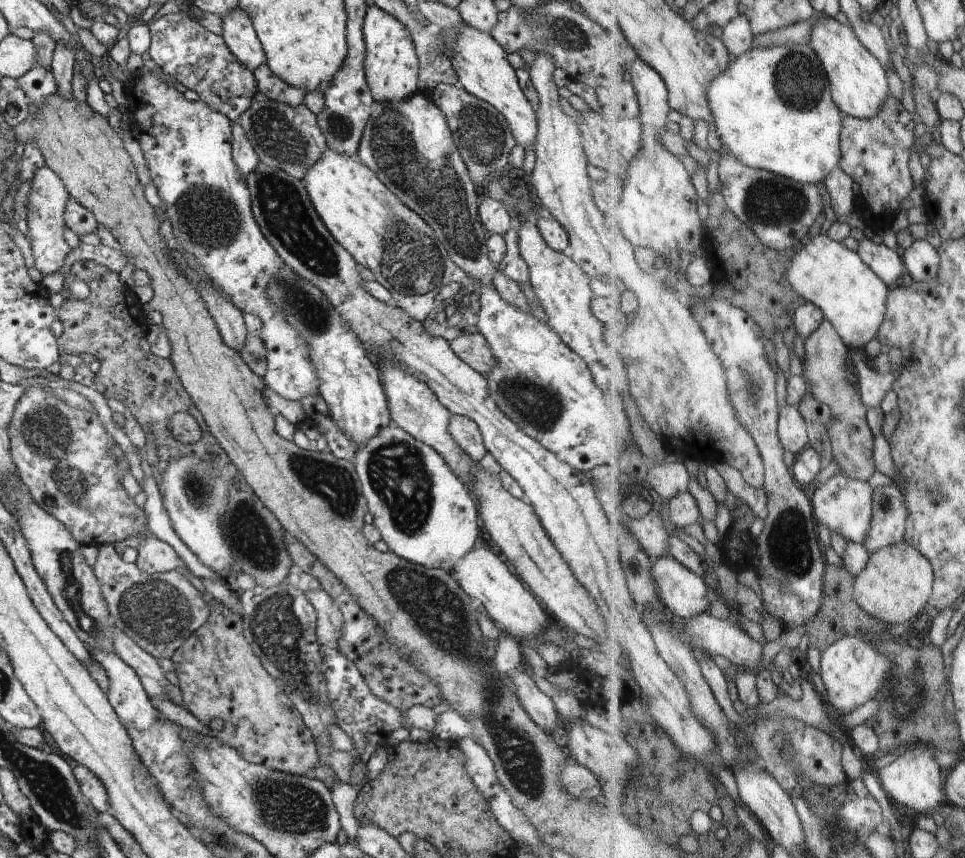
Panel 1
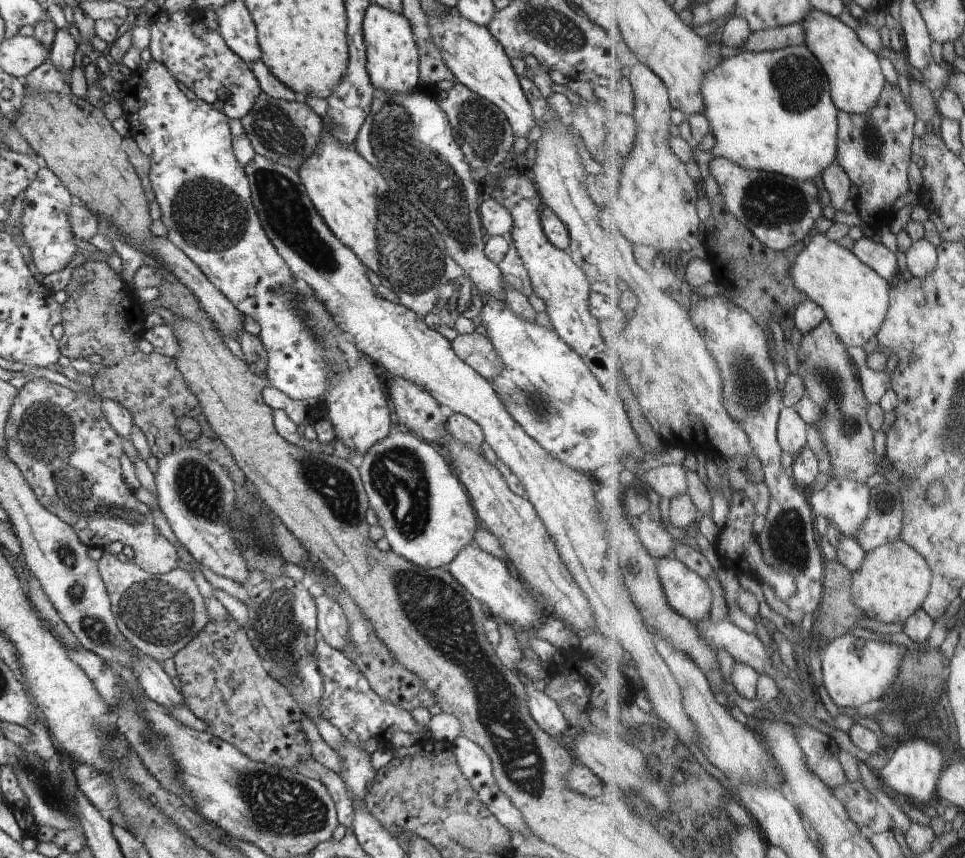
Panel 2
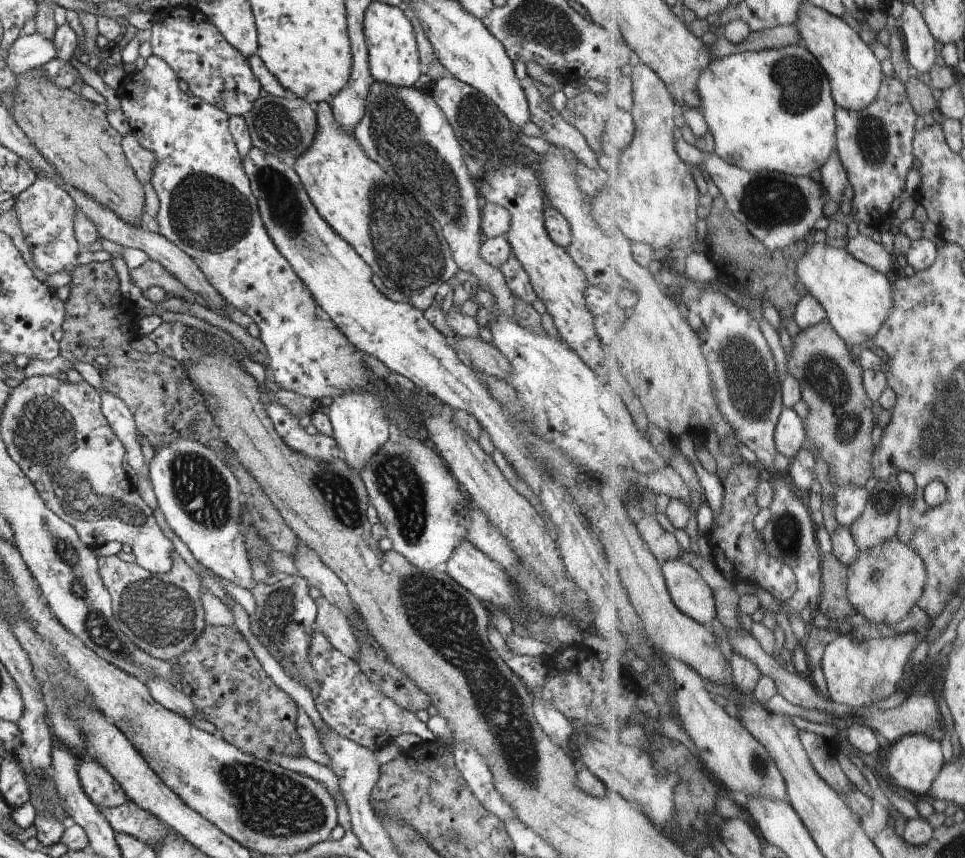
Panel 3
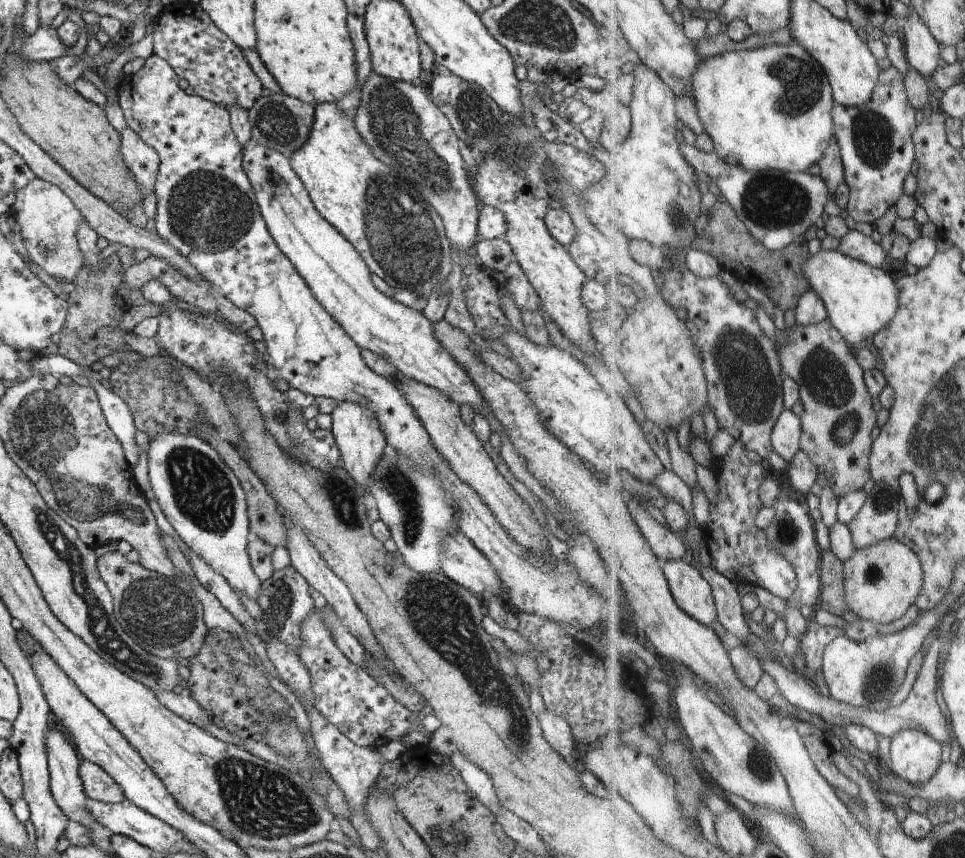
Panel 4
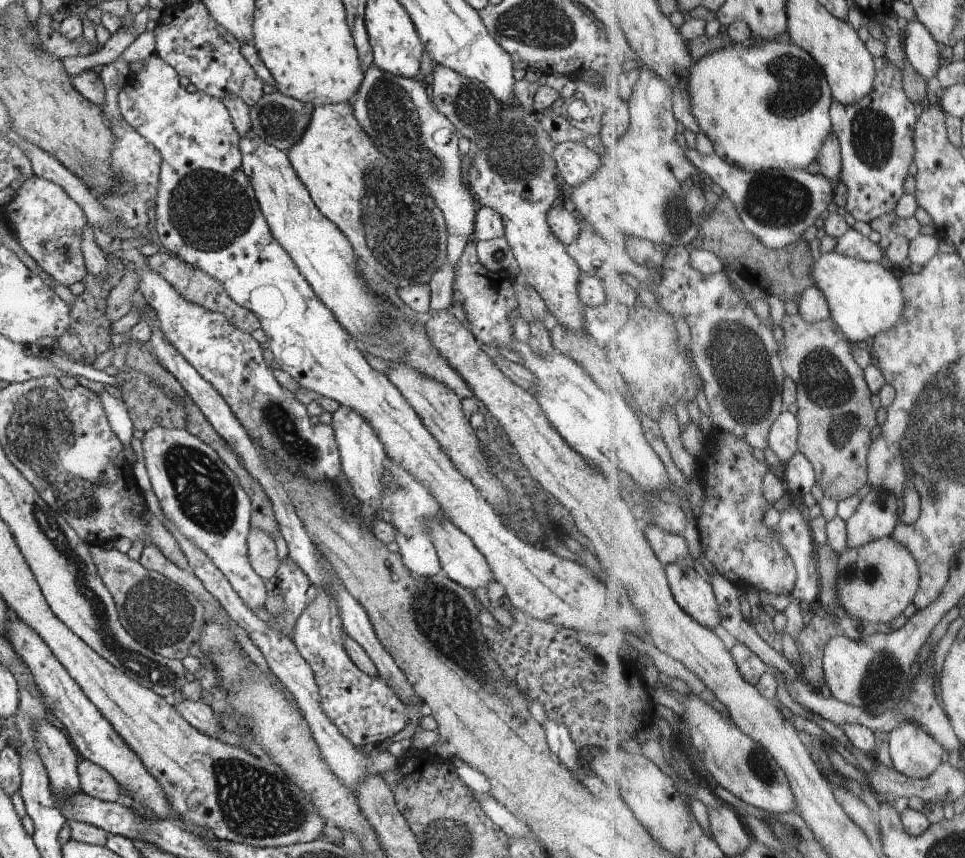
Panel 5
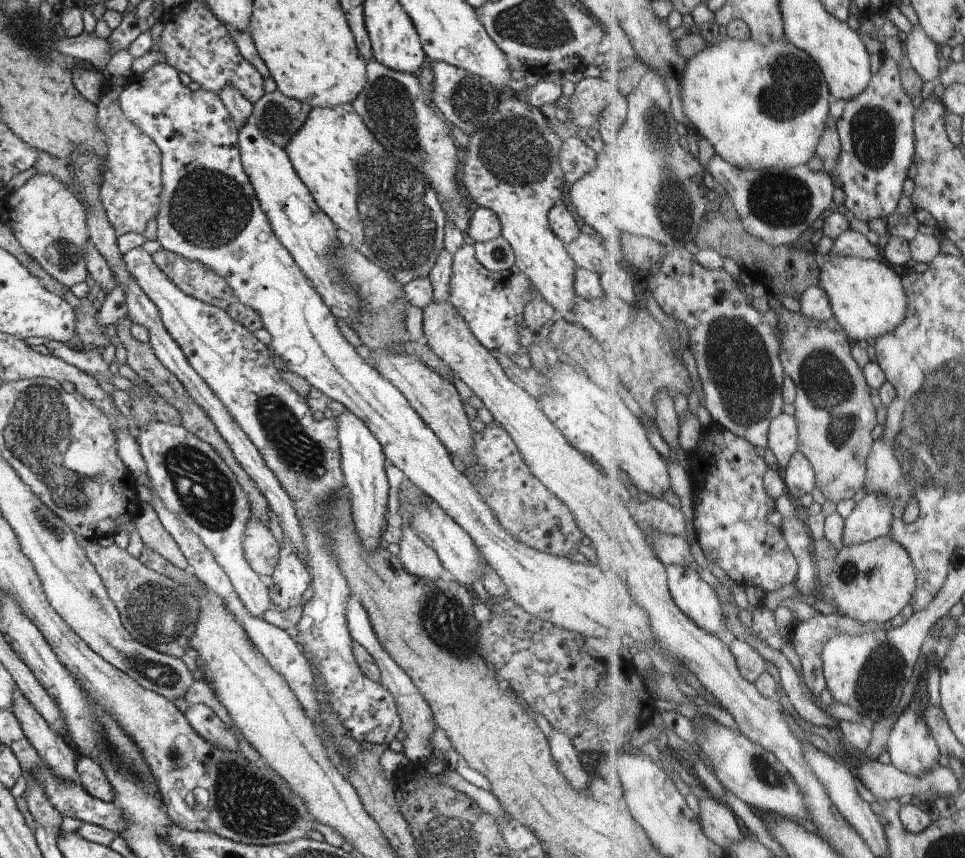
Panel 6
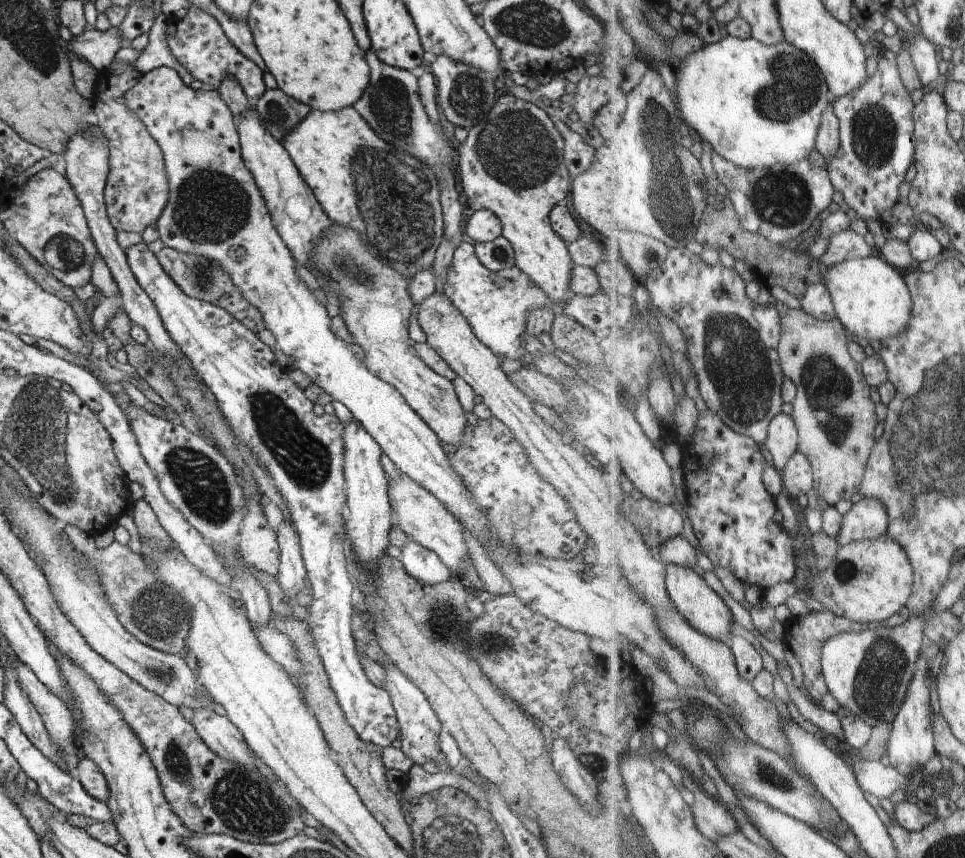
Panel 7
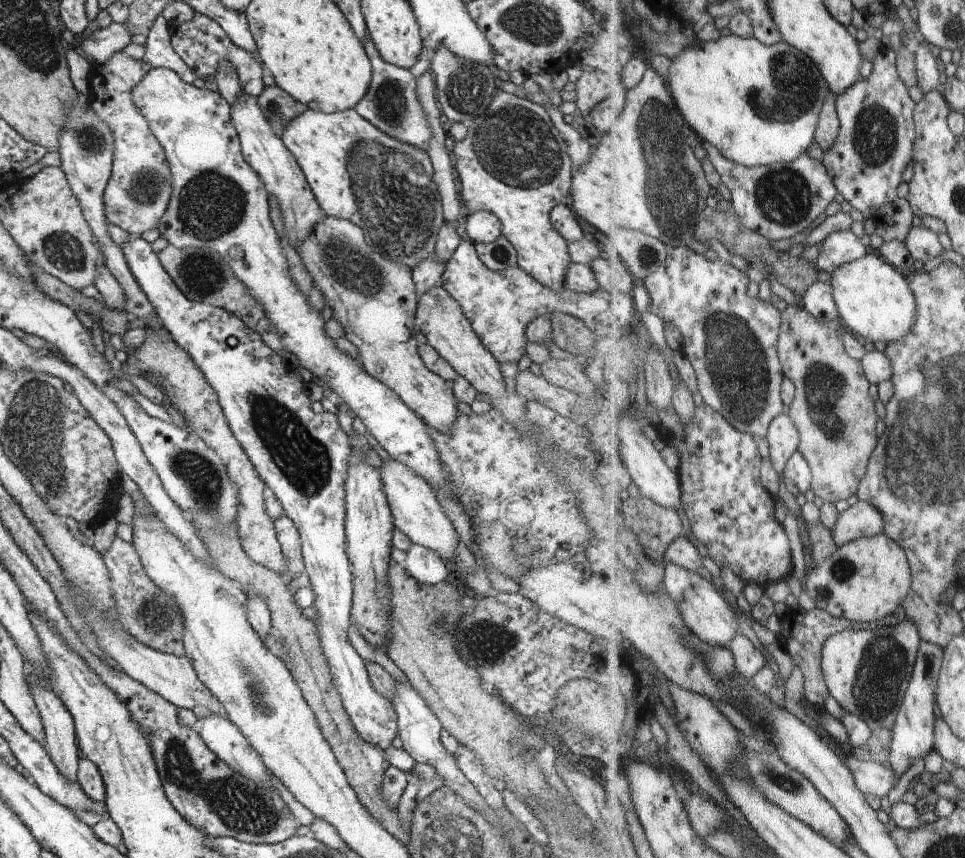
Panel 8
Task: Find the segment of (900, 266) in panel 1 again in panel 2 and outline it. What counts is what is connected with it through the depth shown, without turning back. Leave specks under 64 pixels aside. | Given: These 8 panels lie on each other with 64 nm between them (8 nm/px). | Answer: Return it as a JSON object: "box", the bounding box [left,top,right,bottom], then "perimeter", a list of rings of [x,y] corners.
{"box":[852,236,900,278],"perimeter":[[[863,236],[852,248],[870,266],[873,266],[882,276],[894,278],[900,272],[900,258],[886,244],[876,242],[868,236]]]}

